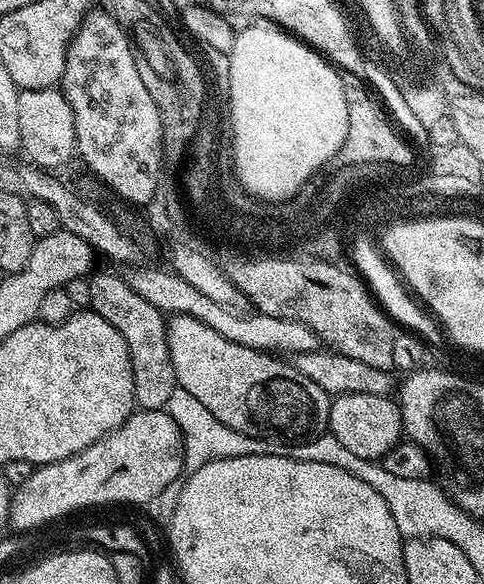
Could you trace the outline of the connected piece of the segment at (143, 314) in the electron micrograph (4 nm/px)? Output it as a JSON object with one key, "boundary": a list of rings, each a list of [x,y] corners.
{"boundary":[[[94,271],[88,278],[91,285],[89,308],[108,319],[108,323],[112,323],[112,327],[116,327],[116,331],[124,335],[124,343],[128,343],[137,408],[165,410],[168,399],[172,399],[172,391],[178,383],[172,367],[172,355],[168,351],[167,318],[143,296],[136,295],[136,291],[128,287],[122,275]]]}

